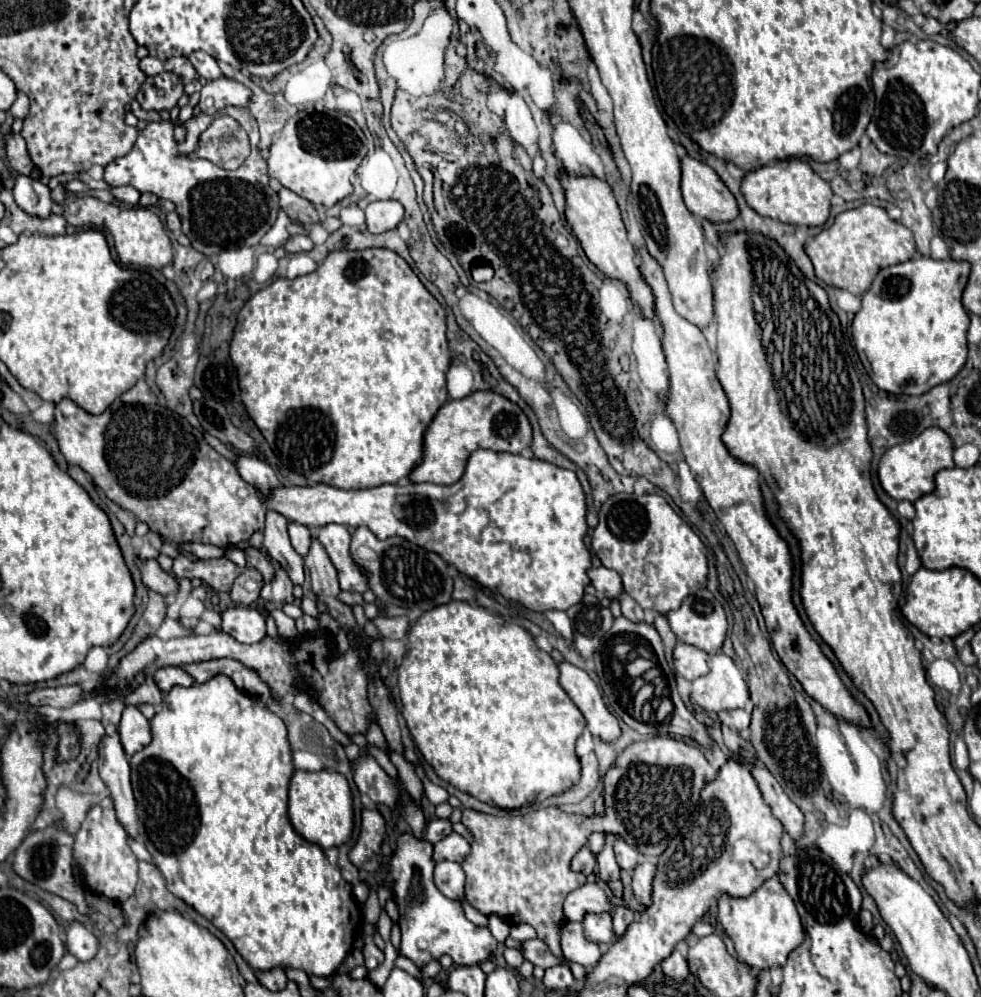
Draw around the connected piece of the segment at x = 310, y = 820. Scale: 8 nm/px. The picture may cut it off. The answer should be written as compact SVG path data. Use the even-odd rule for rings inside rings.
M295 771L289 785L289 819L295 831L323 849L339 847L353 835L353 793L343 775L337 771Z

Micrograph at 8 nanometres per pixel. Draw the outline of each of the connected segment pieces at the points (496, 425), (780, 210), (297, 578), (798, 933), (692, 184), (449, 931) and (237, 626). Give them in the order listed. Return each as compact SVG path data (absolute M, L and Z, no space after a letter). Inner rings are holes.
M475 391L463 399L447 401L425 433L425 455L423 461L409 479L413 483L439 483L453 485L461 479L467 459L475 449L493 449L521 453L533 441L533 429L527 415L511 403L507 397L495 391Z
M785 159L769 163L761 169L755 169L745 175L741 183L741 193L751 209L755 209L759 215L777 219L781 223L793 223L793 225L823 225L829 219L831 209L831 185L821 179L809 163L801 159Z
M267 511L265 517L265 549L267 553L287 569L291 581L295 585L303 585L305 581L304 559L291 547L287 539L287 519L277 511Z
M777 877L767 879L757 891L753 891L747 897L731 897L723 893L719 897L717 907L719 907L717 919L723 925L725 933L731 937L731 941L735 943L737 957L753 969L771 969L777 965L785 965L787 955L795 947L799 947L805 937L795 903Z
M689 155L681 159L681 193L687 209L711 223L731 221L739 213L735 197L717 173Z
M401 835L389 861L387 879L399 907L400 953L415 963L417 969L423 969L431 959L439 959L445 953L449 953L457 965L477 965L487 961L497 947L495 937L489 927L473 925L457 901L447 899L437 891L433 883L433 867L435 861L431 859L431 845L413 835Z
M229 607L221 613L221 629L239 643L259 643L265 637L265 619L253 607Z

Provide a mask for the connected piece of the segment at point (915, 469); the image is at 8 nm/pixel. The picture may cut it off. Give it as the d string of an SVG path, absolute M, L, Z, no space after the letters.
M929 427L915 439L899 443L891 447L879 463L879 481L883 489L897 501L917 501L919 497L931 493L935 489L935 473L947 467L953 467L953 443L949 435L939 427Z

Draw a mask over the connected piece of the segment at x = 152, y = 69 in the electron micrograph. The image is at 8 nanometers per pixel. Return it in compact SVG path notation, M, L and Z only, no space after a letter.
M145 57L145 59L141 59L141 71L145 73L145 75L157 75L157 73L161 73L163 71L163 63L159 61L159 59L155 59L155 57Z

